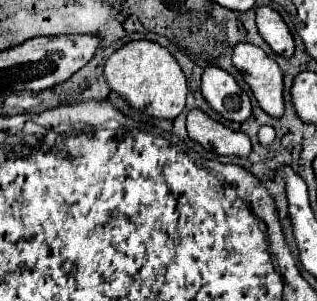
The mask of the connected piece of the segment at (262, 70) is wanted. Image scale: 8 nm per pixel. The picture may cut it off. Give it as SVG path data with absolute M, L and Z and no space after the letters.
M235 44L233 66L253 90L255 100L269 116L283 114L283 74L279 66L253 44Z

